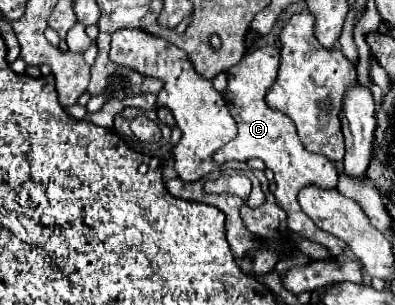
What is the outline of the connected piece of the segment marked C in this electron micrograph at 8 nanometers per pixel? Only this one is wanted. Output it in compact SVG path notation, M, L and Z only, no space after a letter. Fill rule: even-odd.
M264 45L264 47L260 47L252 53L246 53L236 67L228 69L228 73L226 73L228 87L224 91L224 101L230 109L230 115L238 123L238 135L228 145L220 147L212 155L212 159L218 165L228 163L228 161L246 161L246 159L252 159L252 157L262 159L264 165L274 171L274 179L276 179L276 185L278 185L278 191L274 191L274 197L276 197L278 205L288 215L288 229L296 231L298 235L302 235L310 241L322 243L336 257L344 251L344 243L338 237L332 237L332 235L320 231L312 223L312 219L302 213L296 195L304 185L310 185L310 183L320 185L320 187L336 187L338 173L336 173L336 167L330 159L324 159L324 155L310 153L302 147L302 141L296 133L294 123L284 113L280 113L276 109L270 109L266 105L264 95L266 95L266 89L276 79L278 65L280 65L280 49L272 47L272 45Z

